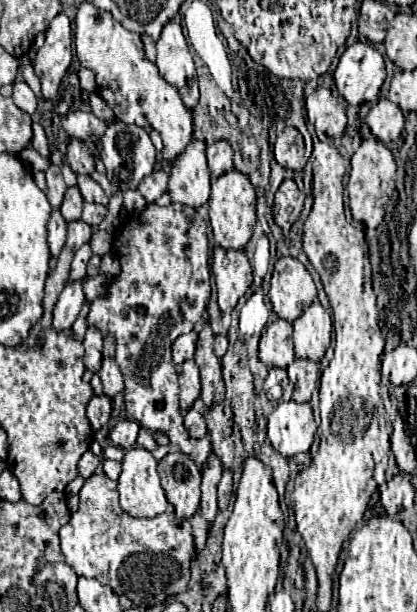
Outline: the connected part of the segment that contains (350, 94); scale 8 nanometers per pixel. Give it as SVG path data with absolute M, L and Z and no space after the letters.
M356 42L340 56L334 82L348 104L374 102L386 78L384 58L370 42Z

